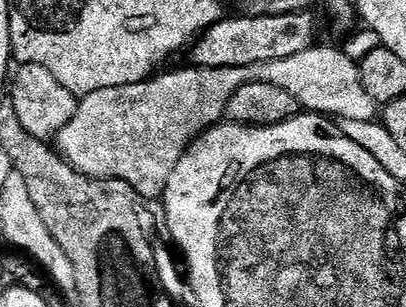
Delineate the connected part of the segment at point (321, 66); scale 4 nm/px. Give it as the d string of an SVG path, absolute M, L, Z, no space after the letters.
M313 46L302 54L294 54L290 58L278 58L278 62L258 62L254 66L229 68L187 66L188 68L180 68L177 72L161 71L147 80L130 86L110 86L106 90L94 90L77 103L74 118L70 118L70 122L56 133L55 151L75 172L80 172L83 176L95 180L121 180L134 186L138 194L151 200L160 200L170 182L170 174L174 174L174 166L178 166L184 151L203 132L207 132L209 128L225 119L224 111L230 98L234 98L234 90L242 90L242 86L250 82L270 82L274 86L282 86L282 90L294 94L301 109L312 114L335 118L337 121L376 120L378 106L374 98L366 94L366 86L362 86L359 63L336 48L320 47Z

